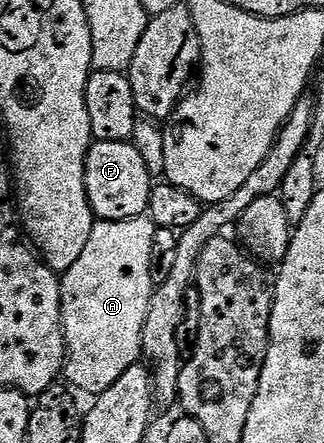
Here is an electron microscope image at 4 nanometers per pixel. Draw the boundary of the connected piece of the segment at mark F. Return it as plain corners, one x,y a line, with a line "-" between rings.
95,141
86,158
86,194
96,220
132,220
147,213
154,177
146,170
142,154
129,141

